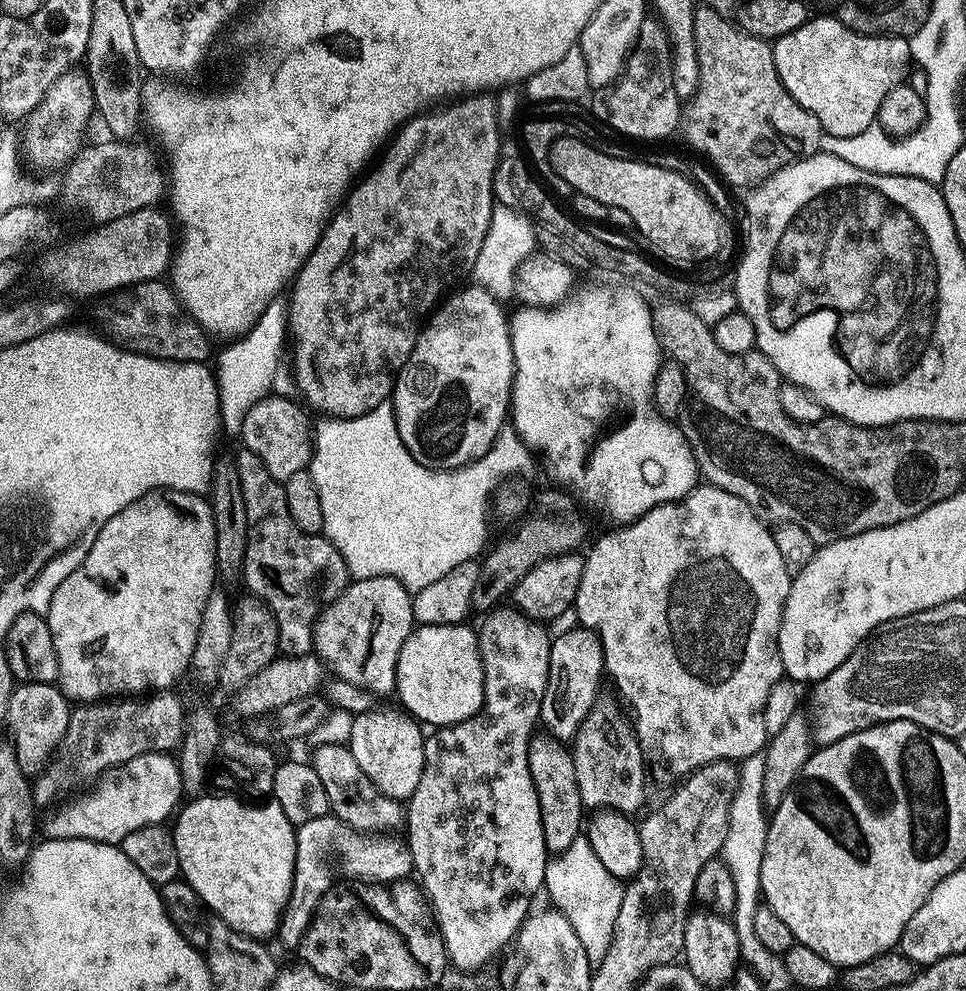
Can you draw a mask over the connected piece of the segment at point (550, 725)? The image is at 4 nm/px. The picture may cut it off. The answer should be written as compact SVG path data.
M577 626L561 637L551 638L548 645L548 677L546 678L546 690L540 703L539 723L545 728L547 735L556 742L570 742L576 737L578 726L590 714L590 710L597 707L596 691L600 688L600 676L604 671L604 651L600 645L600 638L589 628Z

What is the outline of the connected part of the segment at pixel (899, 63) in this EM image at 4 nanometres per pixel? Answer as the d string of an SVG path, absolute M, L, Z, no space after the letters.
M813 15L798 30L776 37L772 44L772 58L782 86L806 111L818 118L827 135L850 138L862 134L876 123L878 106L895 84L905 79L904 71L910 68L908 40L902 36L863 36L836 20L835 15Z

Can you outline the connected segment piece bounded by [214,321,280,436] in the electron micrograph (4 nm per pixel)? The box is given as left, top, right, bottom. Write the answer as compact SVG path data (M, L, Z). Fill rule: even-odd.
M255 321L246 332L224 349L214 372L216 388L219 390L220 424L232 436L239 435L241 422L250 406L264 398L269 393L272 376L278 367L280 358L272 356L272 344L264 344L260 340L260 323Z

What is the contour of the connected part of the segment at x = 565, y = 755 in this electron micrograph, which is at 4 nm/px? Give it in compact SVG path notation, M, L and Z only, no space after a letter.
M533 739L528 745L528 769L533 782L533 790L537 794L538 810L541 818L541 838L549 853L559 854L566 850L576 836L581 835L582 805L578 794L578 782L574 778L574 762L571 751L561 748L551 739Z

